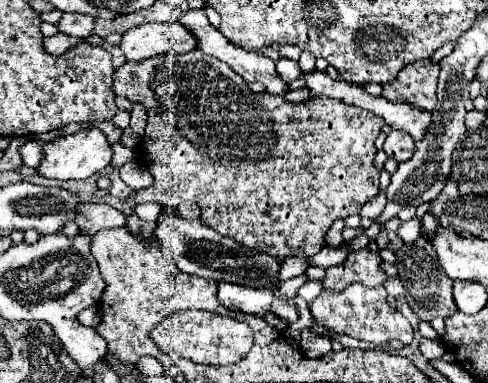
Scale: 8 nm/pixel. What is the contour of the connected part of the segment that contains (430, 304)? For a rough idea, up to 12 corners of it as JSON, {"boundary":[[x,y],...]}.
{"boundary":[[426,239],[394,253],[420,321],[456,313],[452,279]]}

